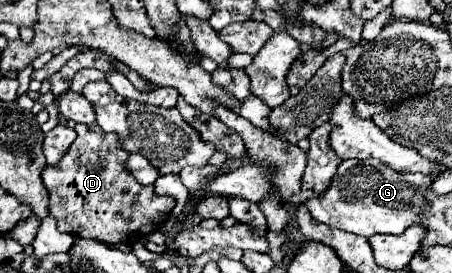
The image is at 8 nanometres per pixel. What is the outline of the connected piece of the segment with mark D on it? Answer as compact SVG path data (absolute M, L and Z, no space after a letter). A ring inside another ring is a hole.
M77 124L75 130L77 130L77 138L69 146L67 154L55 166L47 166L43 170L43 184L51 196L49 210L57 220L57 230L75 234L77 238L99 238L101 242L107 244L121 244L121 242L129 244L133 242L131 234L145 236L161 230L171 210L175 208L175 200L169 196L155 194L153 186L131 182L131 174L127 174L127 166L125 166L129 152L123 150L123 146L119 146L119 134L115 132L105 134L103 130L99 130L97 124L91 126Z

